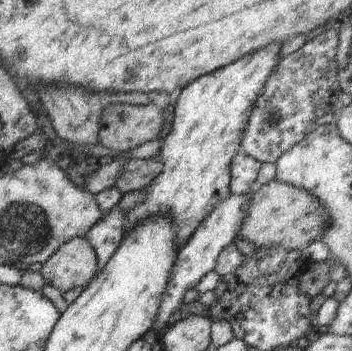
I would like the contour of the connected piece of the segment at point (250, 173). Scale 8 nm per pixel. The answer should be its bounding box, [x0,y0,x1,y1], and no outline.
[230,153,262,195]

